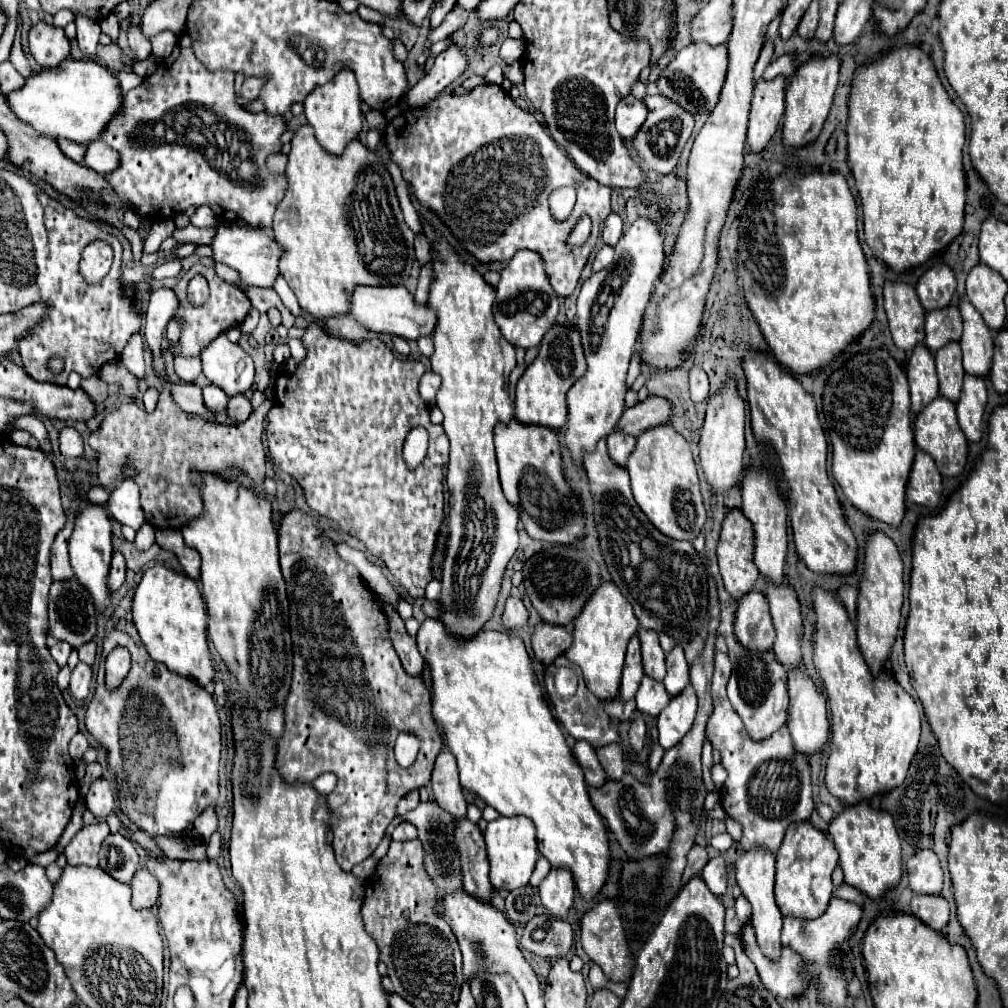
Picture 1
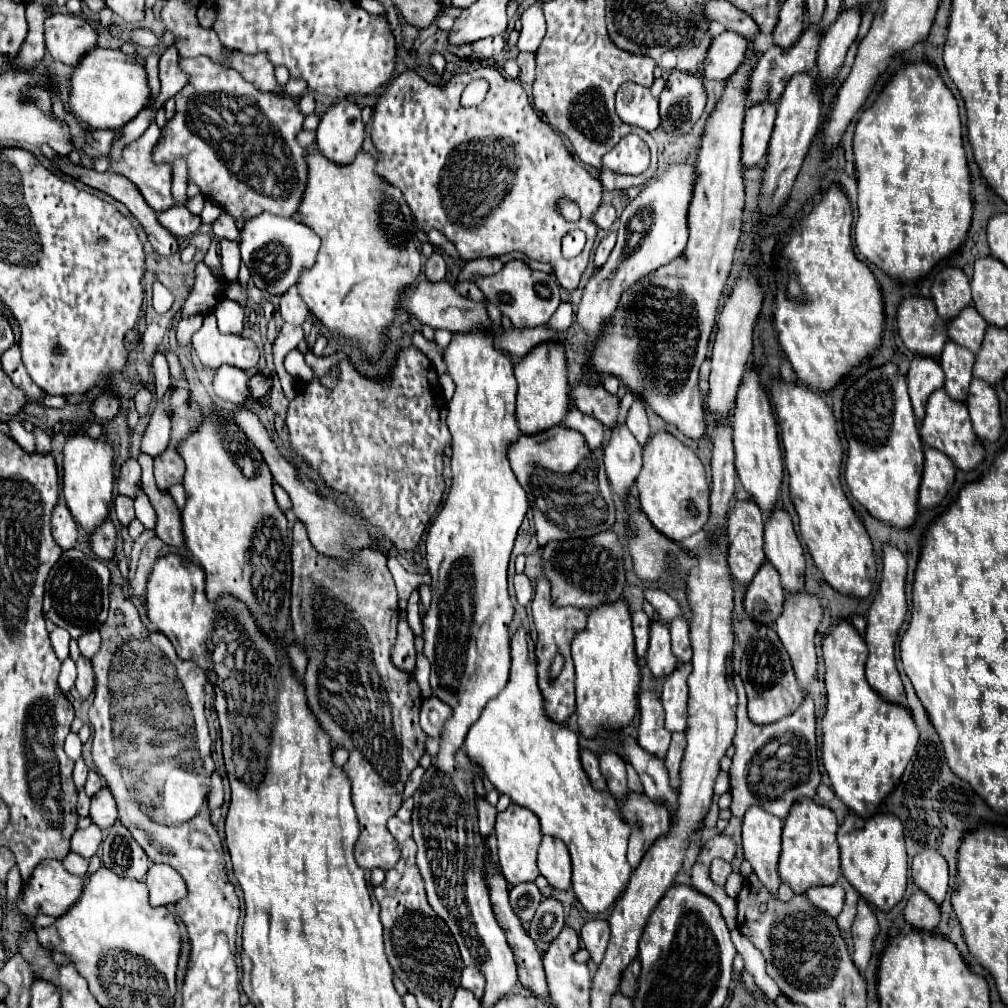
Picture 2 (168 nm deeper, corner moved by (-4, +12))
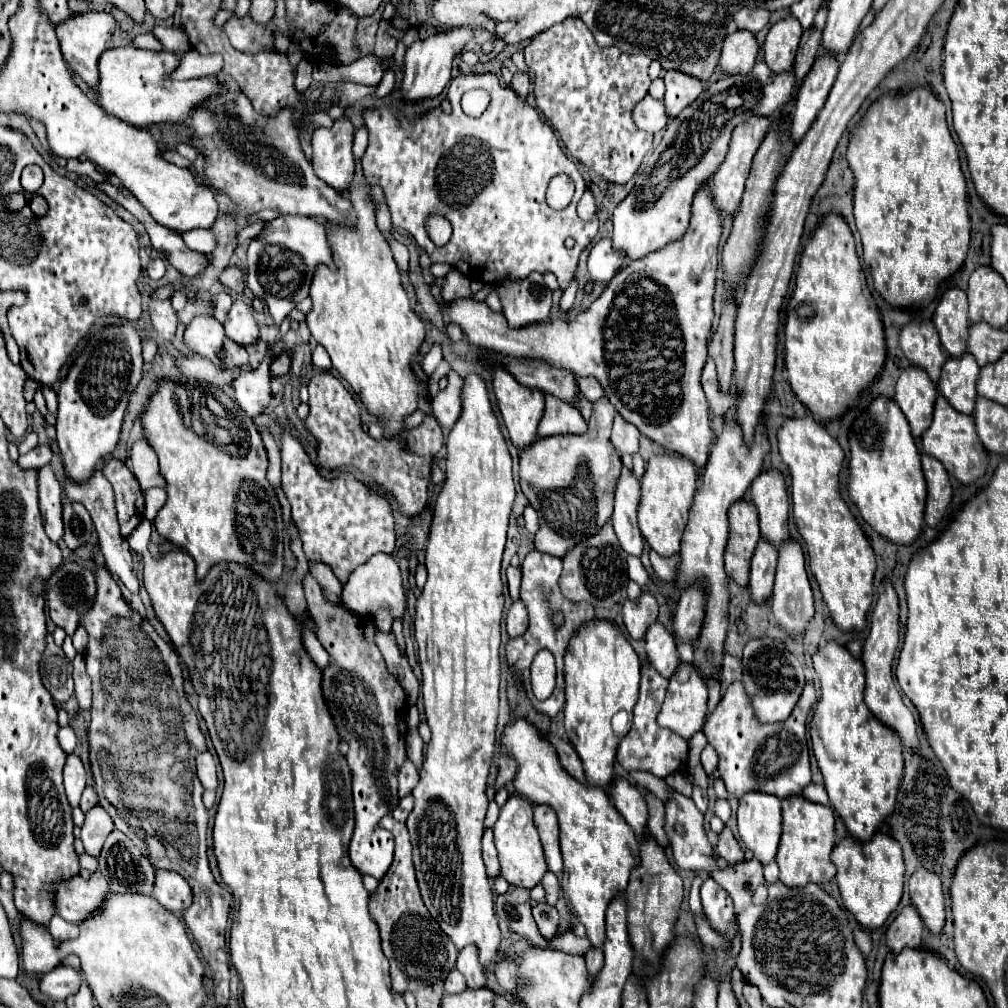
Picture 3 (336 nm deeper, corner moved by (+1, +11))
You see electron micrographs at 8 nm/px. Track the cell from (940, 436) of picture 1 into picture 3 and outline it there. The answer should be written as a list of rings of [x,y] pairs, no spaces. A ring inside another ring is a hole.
[[[943,395],[937,397],[933,423],[923,433],[921,441],[923,441],[925,453],[939,459],[943,463],[943,467],[963,485],[975,483],[987,469],[987,451],[985,451],[985,447],[981,447],[981,441],[977,439],[977,431],[973,427],[973,417],[953,411],[953,407],[947,403],[947,399]],[[975,443],[977,443],[977,447],[975,447]]]

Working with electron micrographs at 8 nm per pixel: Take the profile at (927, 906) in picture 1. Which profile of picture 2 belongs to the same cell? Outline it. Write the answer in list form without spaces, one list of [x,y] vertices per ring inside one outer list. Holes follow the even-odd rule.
[[[916,890],[904,908],[906,922],[918,930],[936,930],[940,916],[940,906],[934,906],[934,902],[930,902],[922,890]]]

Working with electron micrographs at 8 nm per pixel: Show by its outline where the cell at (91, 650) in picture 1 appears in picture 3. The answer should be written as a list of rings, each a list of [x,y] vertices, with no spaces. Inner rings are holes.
[[[79,625],[79,627],[77,627],[77,631],[73,633],[73,637],[71,637],[71,639],[73,639],[73,645],[75,645],[77,653],[83,653],[83,651],[85,651],[85,647],[87,647],[87,639],[89,639],[89,637],[87,637],[87,631]]]

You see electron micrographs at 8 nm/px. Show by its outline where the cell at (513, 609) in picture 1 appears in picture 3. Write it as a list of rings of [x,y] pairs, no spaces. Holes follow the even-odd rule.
[[[509,567],[507,569],[507,585],[509,585],[509,593],[511,599],[517,601],[519,599],[519,587],[521,587],[521,569],[519,567]]]

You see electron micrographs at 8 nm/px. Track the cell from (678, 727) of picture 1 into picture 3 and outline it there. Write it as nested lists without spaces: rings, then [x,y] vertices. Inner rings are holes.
[[[679,663],[679,667],[673,673],[673,677],[669,679],[667,697],[665,697],[663,705],[661,705],[657,723],[661,727],[667,727],[673,733],[681,735],[683,739],[691,739],[697,731],[701,731],[701,727],[705,723],[705,717],[707,717],[707,699],[709,699],[707,685],[701,679],[699,671],[693,665],[689,665],[689,663]]]

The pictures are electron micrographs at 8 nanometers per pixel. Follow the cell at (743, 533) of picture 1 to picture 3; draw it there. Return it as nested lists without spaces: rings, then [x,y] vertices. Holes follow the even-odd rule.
[[[737,501],[729,507],[729,539],[725,547],[725,573],[741,587],[749,583],[749,565],[759,533],[757,509],[753,503]]]

